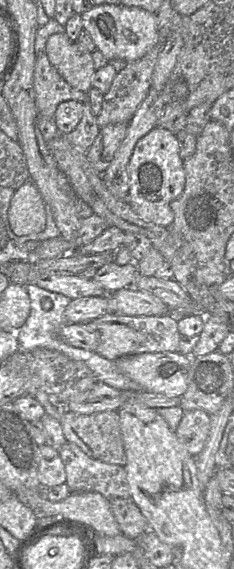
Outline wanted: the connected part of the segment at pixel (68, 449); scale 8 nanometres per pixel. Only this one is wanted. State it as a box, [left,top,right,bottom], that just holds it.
[58,443,130,499]

